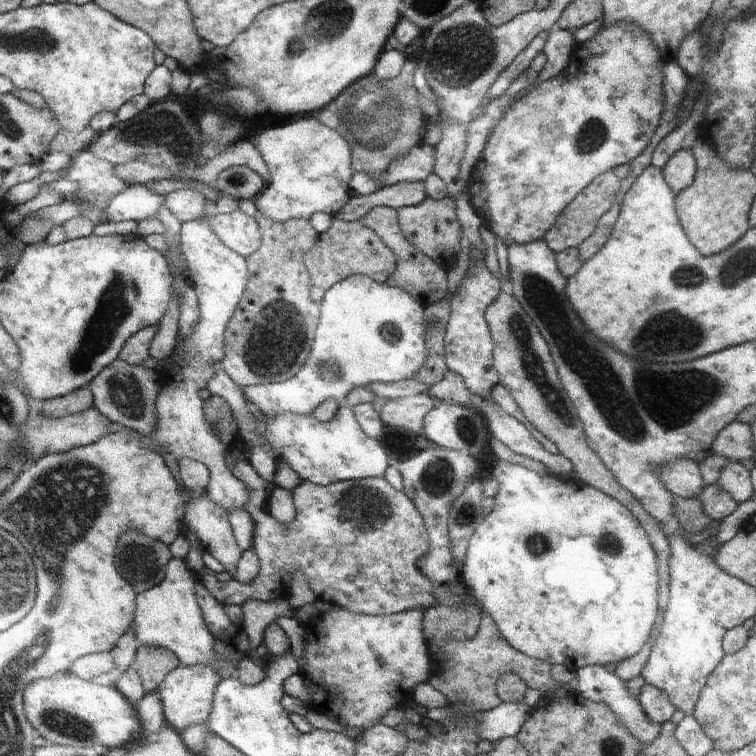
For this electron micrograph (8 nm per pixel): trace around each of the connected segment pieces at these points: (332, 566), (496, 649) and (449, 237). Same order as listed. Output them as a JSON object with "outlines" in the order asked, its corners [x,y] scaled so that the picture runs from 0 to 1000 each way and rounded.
{"outlines":[[[[505,630],[459,635],[430,644],[401,638],[385,649],[389,672],[393,673],[389,690],[370,693],[357,679],[341,677],[336,683],[339,690],[335,725],[341,735],[344,754],[333,772],[320,772],[312,766],[294,770],[286,765],[283,755],[274,750],[263,757],[265,770],[291,799],[320,800],[328,794],[357,796],[374,790],[381,792],[386,762],[392,757],[399,757],[405,772],[417,782],[421,794],[431,794],[431,799],[450,802],[468,812],[516,815],[538,807],[563,810],[569,804],[582,802],[571,770],[553,751],[553,741],[569,730],[563,696],[558,681],[533,648],[519,646]]],[[[640,808],[635,811],[631,836],[622,847],[593,844],[585,854],[577,854],[569,849],[565,856],[571,873],[566,905],[581,913],[593,929],[608,929],[608,926],[615,929],[614,942],[618,943],[647,940],[664,931],[655,909],[664,892],[683,892],[694,902],[697,910],[712,913],[716,923],[725,922],[738,910],[750,906],[729,893],[729,878],[718,873],[698,870],[694,865],[680,860],[664,844],[648,812]]],[[[594,261],[581,266],[562,262],[550,272],[528,275],[525,286],[532,310],[548,328],[553,328],[556,333],[578,347],[587,360],[593,361],[603,354],[608,335],[608,311],[612,310],[612,304],[604,287],[601,265]]]]}

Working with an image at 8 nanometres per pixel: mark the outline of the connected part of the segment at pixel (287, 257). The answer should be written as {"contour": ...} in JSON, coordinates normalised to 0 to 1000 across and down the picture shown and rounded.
{"contour":[[[340,278],[336,291],[347,308],[347,323],[339,333],[324,341],[329,366],[323,389],[300,429],[296,442],[298,470],[291,481],[296,492],[319,513],[389,500],[410,468],[425,417],[422,401],[410,394],[411,368],[401,348],[402,333],[415,328],[422,311],[410,291],[381,288],[378,292],[365,292],[344,278]]]}

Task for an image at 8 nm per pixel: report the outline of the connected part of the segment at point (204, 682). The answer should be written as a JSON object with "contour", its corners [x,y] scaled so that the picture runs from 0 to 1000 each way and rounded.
{"contour":[[[278,878],[238,880],[224,889],[209,913],[221,956],[238,968],[251,958],[274,955],[278,942],[280,942],[280,934],[283,934],[286,910],[294,899],[296,897],[288,892],[288,886],[283,886],[283,881],[278,881]]]}

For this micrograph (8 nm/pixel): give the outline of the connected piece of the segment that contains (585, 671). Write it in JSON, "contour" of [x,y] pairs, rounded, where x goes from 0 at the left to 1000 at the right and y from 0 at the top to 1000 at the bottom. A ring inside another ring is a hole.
{"contour":[[[774,881],[762,888],[762,897],[758,902],[758,917],[769,923],[784,929],[799,929],[807,942],[817,950],[817,955],[847,981],[851,987],[860,984],[870,976],[874,959],[864,956],[851,940],[848,931],[843,927],[841,917],[832,913],[831,902],[824,901],[812,890],[811,881]]]}

